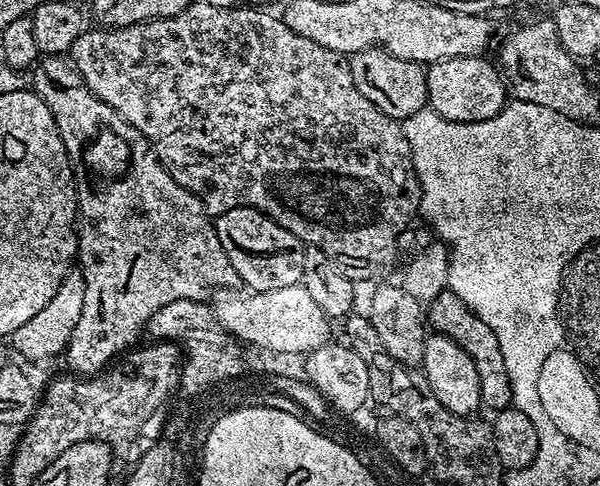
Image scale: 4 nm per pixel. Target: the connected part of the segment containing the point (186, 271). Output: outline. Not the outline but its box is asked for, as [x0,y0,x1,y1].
[31,55,241,377]

